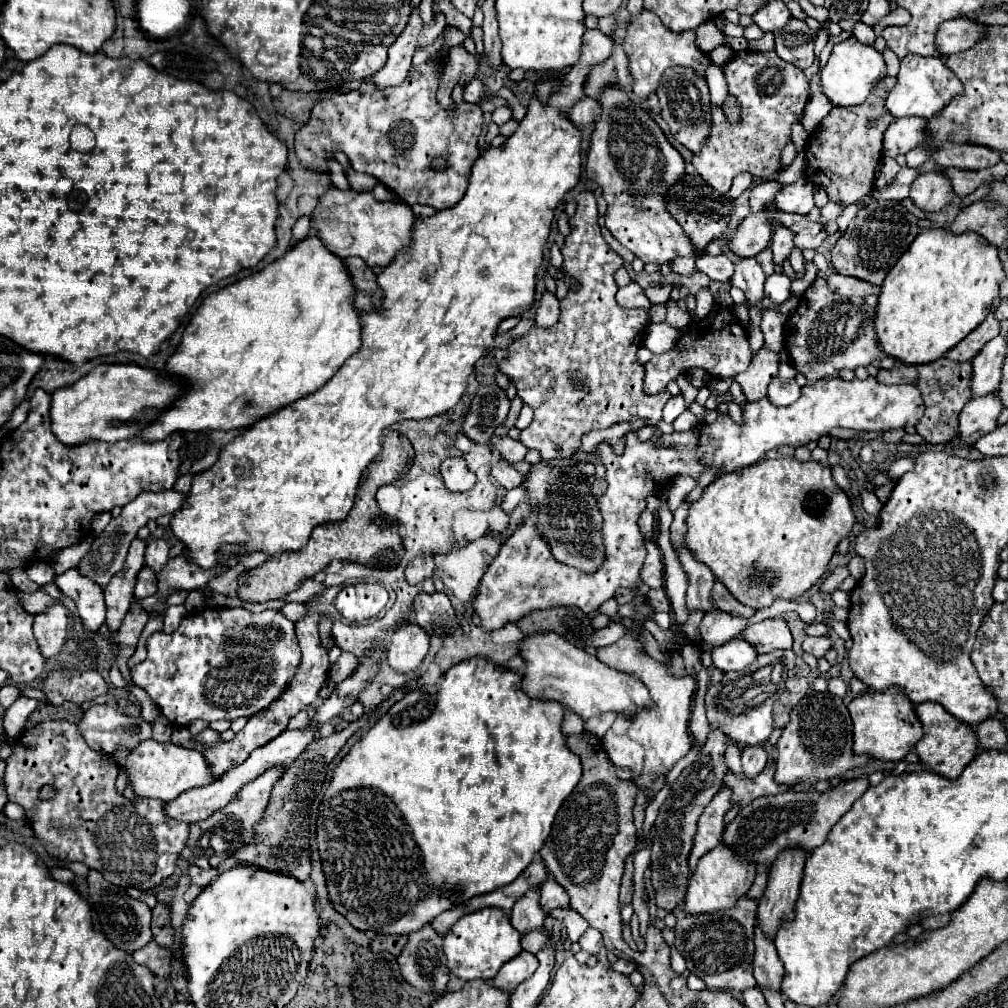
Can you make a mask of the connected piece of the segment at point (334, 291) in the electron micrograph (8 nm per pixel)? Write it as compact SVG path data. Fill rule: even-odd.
M308 237L292 245L284 257L272 261L266 269L204 297L202 305L186 325L176 353L170 355L164 367L170 375L190 379L194 391L182 395L182 399L178 399L154 427L146 427L138 437L152 443L184 431L230 431L252 427L256 421L278 409L318 391L362 345L360 315L352 305L354 285L346 273L340 257L330 253L318 237Z

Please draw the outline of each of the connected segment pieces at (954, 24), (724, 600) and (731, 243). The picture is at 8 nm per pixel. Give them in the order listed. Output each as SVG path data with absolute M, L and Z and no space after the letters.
M966 17L942 23L942 27L938 27L938 35L934 43L938 47L938 55L948 57L952 53L966 51L978 41L978 37L984 35L984 29L986 25L978 25Z
M714 581L714 607L716 609L722 609L726 613L740 615L740 617L750 617L754 613L754 609L738 603L720 581Z
M762 211L748 215L734 235L728 239L728 249L738 257L756 257L770 243L772 227Z

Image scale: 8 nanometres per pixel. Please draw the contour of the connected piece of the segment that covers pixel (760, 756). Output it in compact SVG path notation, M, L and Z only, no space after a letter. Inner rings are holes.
M762 745L742 749L742 769L748 777L756 777L766 767L766 761L768 761L768 753Z

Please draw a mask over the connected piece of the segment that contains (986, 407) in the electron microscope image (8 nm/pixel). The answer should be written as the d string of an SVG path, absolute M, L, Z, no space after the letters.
M996 393L970 399L958 417L958 439L964 445L974 445L982 435L996 429L996 417L1002 411L1002 403Z

